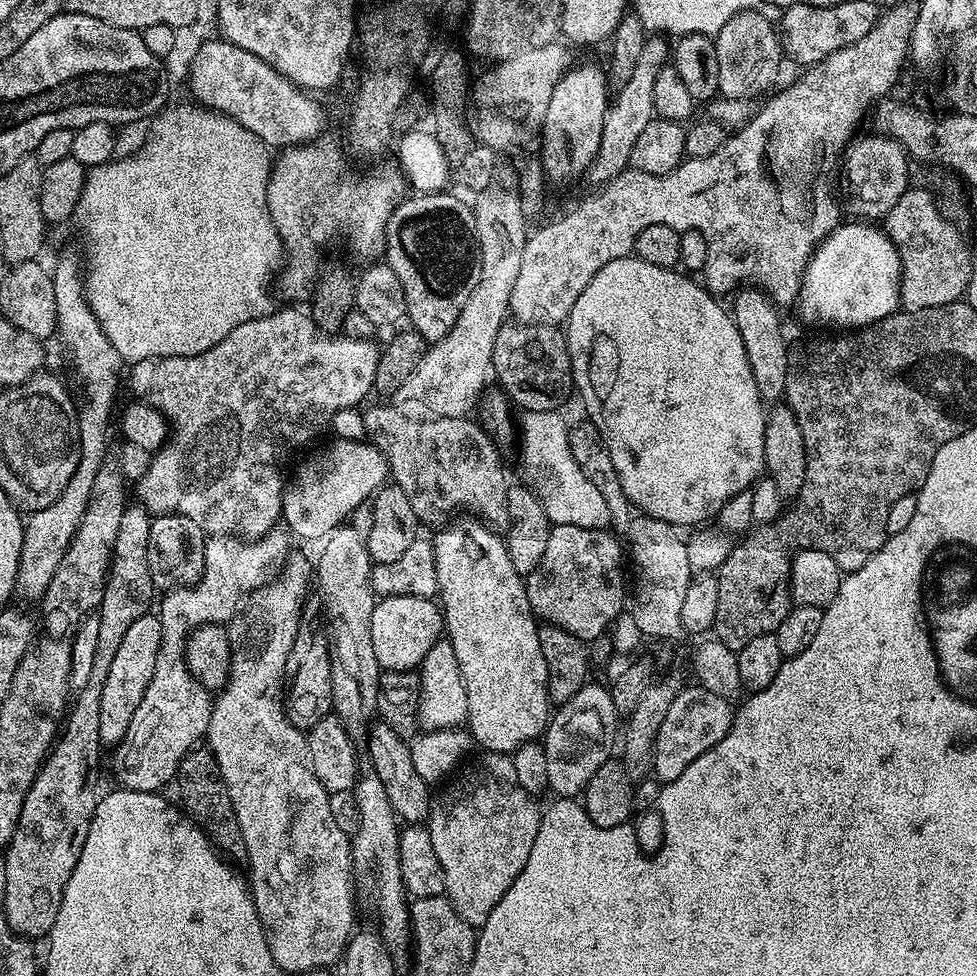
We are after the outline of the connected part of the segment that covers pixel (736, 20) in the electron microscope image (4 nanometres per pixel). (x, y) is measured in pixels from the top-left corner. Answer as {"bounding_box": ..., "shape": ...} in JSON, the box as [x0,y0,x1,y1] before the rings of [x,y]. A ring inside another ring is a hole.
{"bounding_box":[714,11,782,101],"shape":[[[745,11],[726,22],[714,39],[718,50],[719,95],[725,100],[751,101],[752,96],[763,97],[775,82],[782,61],[780,38],[774,24],[755,11]]]}

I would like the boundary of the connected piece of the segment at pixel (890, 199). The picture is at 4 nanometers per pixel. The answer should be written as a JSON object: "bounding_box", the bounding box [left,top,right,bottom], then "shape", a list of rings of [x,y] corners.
{"bounding_box":[842,135,910,222],"shape":[[[861,135],[853,139],[842,153],[842,164],[844,160],[842,204],[847,215],[848,212],[852,215],[849,217],[863,218],[868,222],[880,222],[890,210],[894,210],[898,198],[902,198],[902,194],[910,187],[908,181],[910,157],[908,151],[896,140],[891,140],[889,136],[871,135]]]}

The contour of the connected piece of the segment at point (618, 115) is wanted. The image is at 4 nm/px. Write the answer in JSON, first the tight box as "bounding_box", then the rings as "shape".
{"bounding_box":[586,34,670,186],"shape":[[[660,34],[645,39],[642,54],[638,58],[638,66],[630,82],[617,89],[611,97],[608,113],[602,122],[602,142],[598,142],[598,154],[586,173],[587,179],[592,179],[596,186],[607,184],[629,167],[630,153],[634,151],[634,142],[638,142],[638,134],[642,134],[642,130],[646,130],[646,126],[650,126],[650,122],[656,116],[654,78],[658,78],[658,70],[665,67],[670,60],[670,44],[664,40],[667,39]]]}

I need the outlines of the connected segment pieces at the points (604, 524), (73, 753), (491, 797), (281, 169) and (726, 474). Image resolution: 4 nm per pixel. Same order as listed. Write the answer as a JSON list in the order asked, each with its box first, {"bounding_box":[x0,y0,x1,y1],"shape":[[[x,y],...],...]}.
[{"bounding_box":[518,411,608,528],"shape":[[[559,411],[554,412],[524,412],[518,420],[518,440],[520,436],[520,464],[524,467],[523,479],[534,489],[544,504],[544,509],[553,524],[562,526],[586,526],[587,528],[608,528],[608,512],[605,499],[600,491],[582,474],[572,453],[570,442],[567,441],[569,425],[564,424]]]},{"bounding_box":[2,502,158,938],"shape":[[[132,502],[125,507],[112,551],[112,566],[108,570],[102,602],[95,617],[96,645],[92,648],[88,677],[80,693],[77,696],[75,693],[62,731],[22,802],[18,826],[12,841],[6,845],[5,852],[8,853],[2,856],[6,866],[2,914],[17,936],[44,938],[52,931],[54,918],[58,918],[58,906],[62,906],[66,882],[70,882],[70,874],[74,874],[74,866],[78,866],[82,846],[86,846],[86,834],[90,834],[90,822],[98,799],[96,779],[100,776],[102,689],[106,687],[110,665],[118,654],[118,646],[122,646],[126,630],[130,630],[138,618],[149,615],[151,608],[148,607],[158,596],[156,583],[150,578],[150,562],[146,558],[151,525],[152,516],[143,504]]]},{"bounding_box":[426,752,541,926],"shape":[[[484,752],[481,760],[473,768],[461,774],[440,797],[431,801],[428,809],[426,827],[430,842],[434,842],[434,854],[437,855],[444,875],[444,892],[448,901],[458,910],[460,917],[473,926],[479,926],[490,918],[490,910],[502,902],[502,894],[510,890],[514,878],[522,874],[530,850],[534,850],[534,838],[538,838],[538,826],[541,813],[536,812],[537,801],[518,786],[518,777],[514,775],[514,762],[511,755],[503,752]]]},{"bounding_box":[266,142,406,302],"shape":[[[309,142],[307,144],[294,144],[290,148],[285,148],[279,153],[280,156],[275,157],[274,163],[271,165],[268,174],[268,193],[266,194],[266,202],[268,203],[268,209],[270,210],[270,218],[274,222],[274,226],[278,230],[280,235],[280,241],[284,244],[284,255],[286,257],[286,263],[283,265],[282,271],[279,273],[279,280],[281,279],[284,284],[284,292],[289,296],[289,301],[300,302],[300,300],[309,295],[313,291],[314,285],[318,279],[318,273],[321,271],[322,263],[320,264],[320,243],[323,240],[332,240],[339,233],[344,233],[346,239],[348,239],[348,244],[352,247],[352,252],[357,256],[358,259],[364,260],[363,262],[372,262],[377,258],[383,257],[384,255],[384,241],[388,235],[388,220],[394,214],[394,210],[400,201],[405,199],[406,192],[406,181],[404,178],[404,173],[400,171],[399,167],[395,163],[388,164],[385,168],[376,168],[372,172],[372,176],[348,176],[348,168],[344,165],[345,153],[342,151],[340,153],[340,148],[336,144],[320,144],[321,142]]]},{"bounding_box":[566,254,766,526],"shape":[[[625,254],[614,262],[606,262],[594,278],[590,278],[590,286],[578,294],[578,302],[570,310],[566,321],[568,337],[568,353],[572,363],[572,382],[575,391],[580,392],[580,400],[584,403],[583,415],[591,420],[609,451],[610,459],[621,479],[622,490],[632,504],[645,516],[653,516],[662,522],[675,526],[694,524],[700,526],[711,518],[719,517],[724,503],[734,498],[739,492],[747,491],[765,471],[764,467],[764,417],[766,404],[761,399],[758,386],[755,384],[751,364],[747,360],[746,346],[743,345],[742,334],[733,320],[733,313],[719,304],[717,297],[704,287],[703,283],[692,280],[691,275],[676,268],[650,266],[650,262],[642,262],[634,254]]]}]

